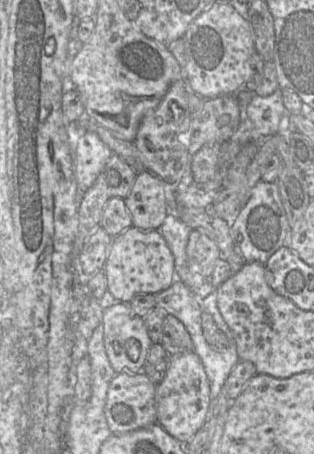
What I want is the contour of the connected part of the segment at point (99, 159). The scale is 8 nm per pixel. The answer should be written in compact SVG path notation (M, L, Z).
M82 131L75 138L74 175L80 194L84 194L93 184L101 169L113 152L92 131Z

